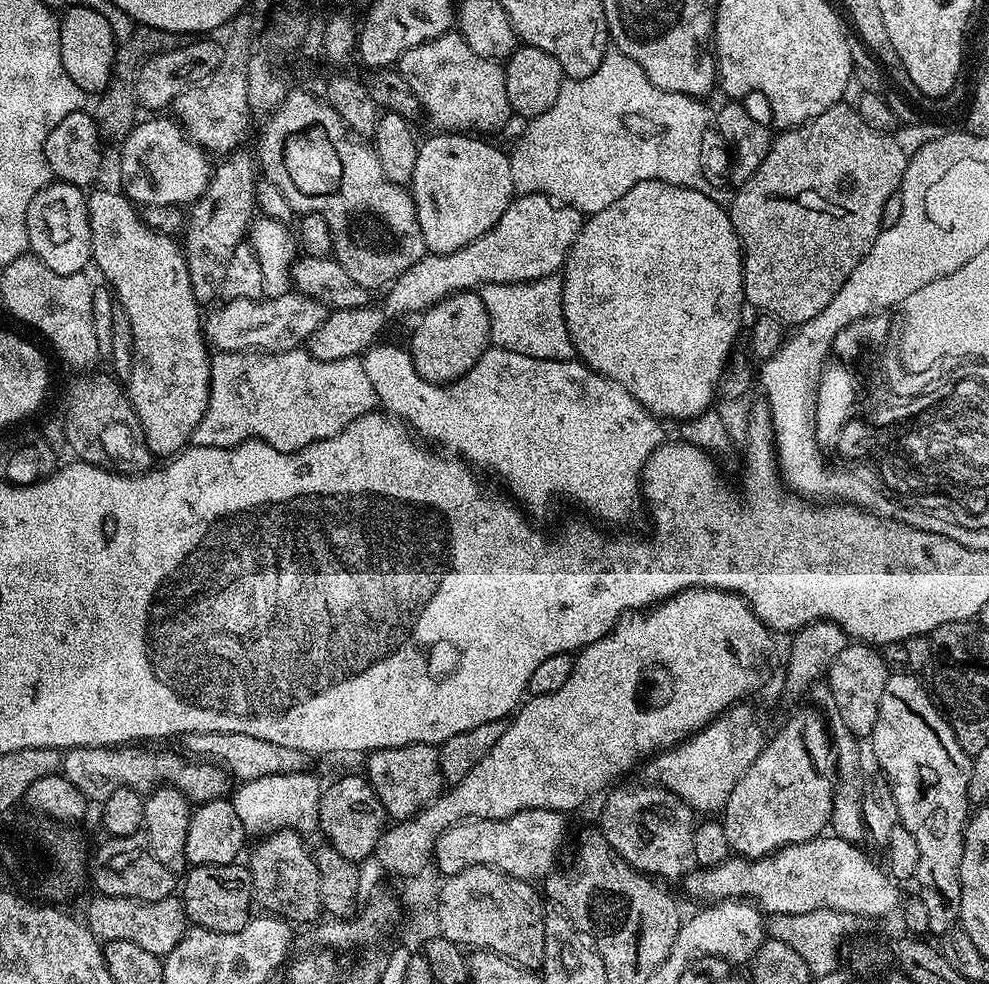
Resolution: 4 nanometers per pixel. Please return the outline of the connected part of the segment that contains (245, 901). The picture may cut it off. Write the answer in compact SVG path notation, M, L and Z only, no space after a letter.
M243 863L198 864L189 867L184 878L185 880L182 880L184 913L195 927L222 934L234 934L234 930L242 930L242 926L246 926L252 919L254 915L252 875Z

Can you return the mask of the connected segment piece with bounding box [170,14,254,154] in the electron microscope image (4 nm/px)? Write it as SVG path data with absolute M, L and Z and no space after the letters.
M241 14L229 20L226 25L228 40L223 41L224 53L218 70L178 94L178 98L170 105L171 111L176 111L175 119L182 125L188 139L209 154L237 151L248 132L248 59L252 53L253 31L254 20L251 15Z

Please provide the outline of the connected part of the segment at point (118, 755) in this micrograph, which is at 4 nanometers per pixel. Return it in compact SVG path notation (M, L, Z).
M155 747L69 748L62 756L62 774L74 782L74 786L78 786L84 799L89 802L102 802L119 788L135 788L137 792L147 794L157 786L164 785L177 788L196 806L229 795L230 777L219 764L190 762L189 757L179 751L155 752L152 748Z

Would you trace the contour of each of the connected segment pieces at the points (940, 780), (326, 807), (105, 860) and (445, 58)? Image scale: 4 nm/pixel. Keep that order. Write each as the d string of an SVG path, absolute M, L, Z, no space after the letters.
M892 672L889 675L886 690L882 690L882 702L878 702L878 722L874 722L870 743L872 756L876 759L875 767L888 780L894 801L898 804L899 827L914 834L918 845L918 870L914 880L920 888L919 899L928 911L928 932L931 935L947 935L959 921L961 910L960 872L964 853L964 830L970 819L968 783L972 760L962 750L962 746L958 746L954 730L930 695L925 681L911 672Z
M363 775L344 776L325 787L321 794L319 831L324 831L327 843L342 858L357 862L369 859L375 853L380 835L386 827L386 813L378 794Z
M139 835L117 836L105 841L105 844L96 852L96 869L92 872L97 893L158 902L177 891L177 877L169 868L162 866L158 858L154 858L151 848Z
M449 30L444 35L427 40L422 46L416 47L414 50L408 51L406 54L400 56L398 61L398 71L406 79L408 86L412 93L418 98L422 108L423 115L433 120L437 124L437 129L440 130L467 130L472 134L488 134L484 132L496 132L508 119L513 119L514 113L510 106L510 98L506 98L506 78L504 77L504 69L495 60L487 60L478 54L474 54L474 50L470 50L470 46L466 46L464 39L460 37L459 31Z

